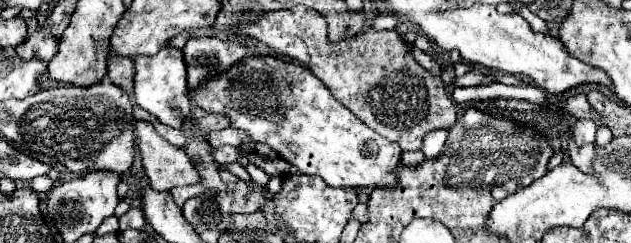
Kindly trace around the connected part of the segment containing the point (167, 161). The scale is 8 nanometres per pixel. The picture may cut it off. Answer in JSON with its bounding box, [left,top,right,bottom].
[134,121,200,191]

